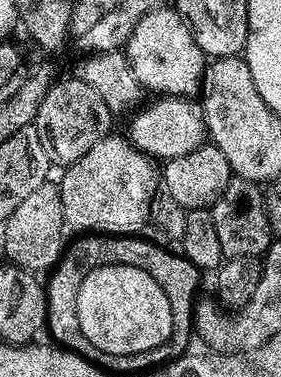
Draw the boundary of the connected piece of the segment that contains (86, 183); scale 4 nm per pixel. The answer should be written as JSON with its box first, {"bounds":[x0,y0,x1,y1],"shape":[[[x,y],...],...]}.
{"bounds":[59,133,159,235],"shape":[[[110,133],[99,140],[91,149],[79,157],[77,161],[66,166],[61,172],[59,186],[63,201],[63,217],[65,226],[73,233],[92,233],[95,235],[137,235],[150,222],[149,206],[153,204],[153,196],[159,191],[159,171],[154,160],[138,150],[128,138]]]}

